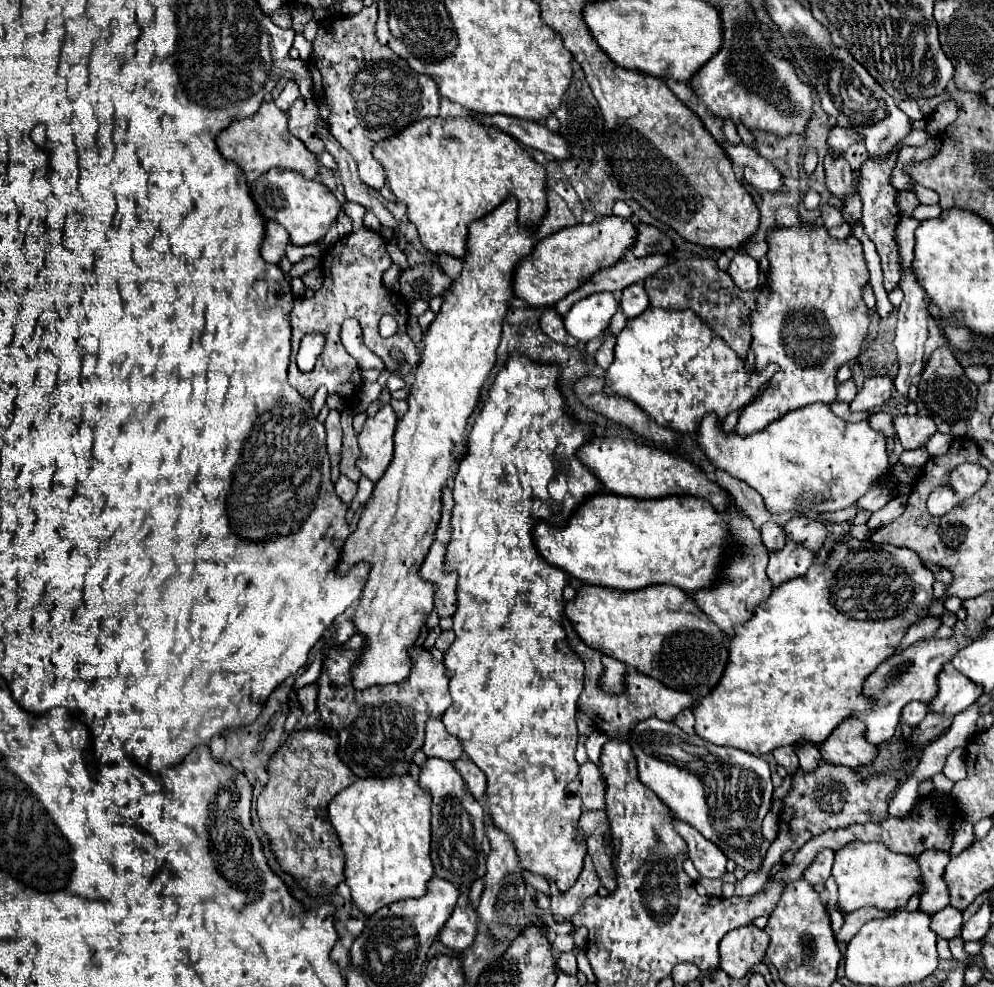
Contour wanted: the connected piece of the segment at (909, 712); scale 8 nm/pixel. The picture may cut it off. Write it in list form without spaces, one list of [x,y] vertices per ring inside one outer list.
[[[910,702],[908,706],[904,706],[902,710],[902,716],[904,720],[914,728],[920,720],[924,720],[924,716],[928,714],[928,704],[922,704],[922,702]]]

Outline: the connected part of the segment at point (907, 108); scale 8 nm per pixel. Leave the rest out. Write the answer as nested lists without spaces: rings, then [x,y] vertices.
[[[904,100],[904,102],[900,102],[898,106],[910,116],[910,120],[926,120],[924,112],[920,110],[920,106],[918,106],[914,100]]]

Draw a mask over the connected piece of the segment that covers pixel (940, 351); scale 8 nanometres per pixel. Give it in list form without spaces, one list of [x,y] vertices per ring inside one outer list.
[[[940,346],[936,348],[922,372],[922,380],[918,382],[918,414],[932,418],[936,424],[946,422],[954,426],[960,420],[968,420],[972,416],[972,410],[976,410],[976,396],[978,388],[970,378],[964,374],[962,364],[956,360],[956,356],[950,352],[950,348]]]

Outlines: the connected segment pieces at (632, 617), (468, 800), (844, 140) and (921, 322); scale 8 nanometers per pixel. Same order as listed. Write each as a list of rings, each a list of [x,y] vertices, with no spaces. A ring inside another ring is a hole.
[[[580,586],[574,600],[566,602],[564,608],[576,634],[586,646],[600,650],[602,654],[614,656],[626,666],[664,682],[668,688],[692,694],[692,698],[702,698],[720,680],[728,658],[728,640],[718,630],[716,624],[704,616],[704,612],[692,602],[692,598],[676,586],[648,586],[648,590],[608,590],[598,586]]]
[[[428,758],[420,772],[420,786],[432,796],[432,866],[438,878],[454,886],[472,884],[484,878],[486,854],[482,850],[484,838],[484,810],[468,792],[464,780],[450,762]]]
[[[834,126],[834,128],[830,130],[830,136],[828,136],[828,146],[830,146],[832,150],[844,152],[844,150],[848,150],[848,146],[850,146],[852,142],[858,142],[858,140],[862,140],[862,138],[860,138],[860,134],[856,134],[854,130]]]
[[[902,272],[900,278],[900,288],[904,290],[904,300],[898,308],[898,324],[896,324],[896,338],[894,338],[894,346],[898,350],[898,374],[894,380],[894,386],[900,394],[908,394],[908,386],[912,382],[916,382],[916,378],[920,376],[922,368],[924,368],[924,342],[928,338],[928,326],[926,326],[926,318],[928,318],[928,298],[926,292],[920,288],[920,284],[916,282],[914,274],[906,274]]]

